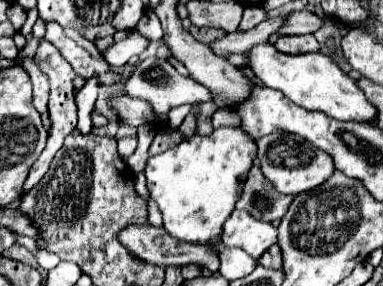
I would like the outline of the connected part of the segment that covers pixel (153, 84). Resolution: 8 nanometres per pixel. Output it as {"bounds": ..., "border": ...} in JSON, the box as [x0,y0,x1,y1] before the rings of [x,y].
{"bounds":[122,56,214,114],"border":[[[156,56],[154,58],[146,58],[146,60],[142,60],[142,62],[136,64],[136,68],[128,76],[128,80],[122,82],[122,94],[146,100],[154,108],[156,114],[168,114],[170,108],[182,106],[182,104],[214,102],[214,98],[210,96],[210,90],[206,90],[196,80],[192,80],[188,76],[182,76],[168,60],[160,60]]]}

